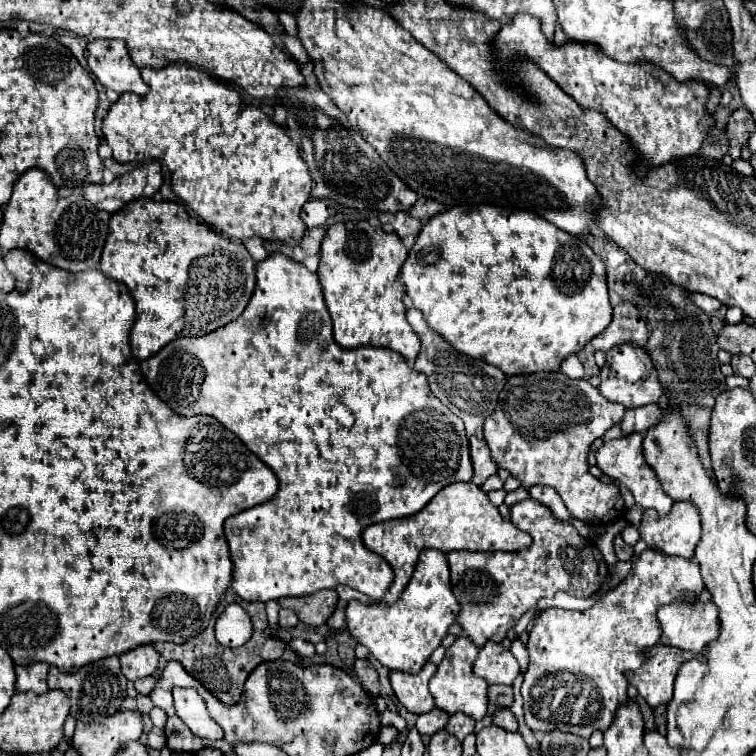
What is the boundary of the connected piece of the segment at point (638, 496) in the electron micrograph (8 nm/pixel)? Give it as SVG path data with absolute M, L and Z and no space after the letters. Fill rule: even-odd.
M633 434L633 436L623 436L619 440L611 440L611 442L605 442L597 452L597 468L611 476L615 482L619 484L625 484L631 492L633 492L633 498L639 506L643 506L645 510L647 508L653 508L657 510L659 514L667 514L673 506L673 500L665 494L663 486L661 486L661 480L657 478L657 474L653 472L653 468L649 468L649 464L645 464L645 458L643 458L643 452L641 452L641 442L643 442L643 434Z

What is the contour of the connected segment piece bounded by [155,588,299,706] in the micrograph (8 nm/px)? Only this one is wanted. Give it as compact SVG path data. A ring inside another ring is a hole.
M229 588L225 592L225 598L221 600L221 604L217 606L217 610L213 612L213 622L207 626L207 630L203 630L199 636L187 640L185 644L175 644L175 642L157 642L155 648L157 652L165 658L165 660L177 660L183 664L183 668L195 678L199 680L215 698L219 698L223 704L231 706L231 704L237 704L239 698L241 698L241 692L243 692L243 684L247 680L247 676L253 672L255 666L259 666L261 662L267 662L267 660L277 660L277 658L285 658L285 660L291 660L295 664L299 664L299 658L295 656L295 652L289 648L289 644L281 642L279 638L265 638L265 628L269 626L267 622L267 614L265 614L265 604L261 602L247 602L243 608L249 612L249 618L253 622L253 636L247 644L239 646L239 648L229 648L229 646L221 646L217 640L215 640L215 630L213 630L213 624L215 620L219 618L219 614L223 612L223 608L227 604L233 604L237 602L239 596L233 592L233 588Z

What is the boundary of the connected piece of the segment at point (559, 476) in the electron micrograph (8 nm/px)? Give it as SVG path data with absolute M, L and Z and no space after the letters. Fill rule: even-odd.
M535 372L529 376L509 376L497 402L497 412L485 420L485 442L491 450L491 458L497 468L509 470L521 486L531 488L535 484L551 486L559 492L569 512L587 524L605 524L623 514L623 498L615 484L601 484L591 476L587 466L587 454L591 444L601 438L611 426L619 424L625 414L621 404L609 402L601 392L585 378L571 380L563 372Z

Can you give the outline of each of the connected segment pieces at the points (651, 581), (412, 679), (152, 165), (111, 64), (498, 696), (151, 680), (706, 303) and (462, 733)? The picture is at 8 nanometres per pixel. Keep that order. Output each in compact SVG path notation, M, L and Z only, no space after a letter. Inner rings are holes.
M647 548L633 558L633 566L627 578L619 582L619 586L609 590L601 598L601 602L597 602L587 612L567 612L561 608L547 608L539 612L529 634L529 670L521 686L521 696L525 700L525 724L531 730L539 732L563 730L587 738L593 734L593 730L607 730L607 726L615 718L617 708L621 706L621 702L627 700L629 682L625 680L625 670L637 670L645 660L641 650L655 646L661 638L661 628L655 616L657 608L669 602L683 600L687 592L699 594L701 590L703 576L697 562L667 556L663 552Z
M427 662L419 674L407 674L407 672L389 672L389 682L393 686L393 692L397 700L413 714L425 714L429 712L433 704L433 696L427 688L431 676L437 672L437 666L433 662Z
M147 162L115 178L111 184L87 184L85 198L99 210L107 210L113 214L135 198L153 196L159 190L161 182L161 166L157 162Z
M93 40L87 44L87 64L95 78L119 94L135 92L145 96L147 84L133 64L125 40Z
M489 686L487 698L489 698L489 704L495 708L499 708L499 706L509 708L513 702L513 690L509 686Z
M153 674L153 676L145 676L145 678L141 678L141 680L135 680L135 688L137 688L139 694L151 694L153 688L157 686L157 680L159 680L157 674Z
M691 294L691 302L697 304L697 306L701 306L709 314L715 314L721 308L721 302L719 300L713 300L713 298L703 296L703 294Z
M457 712L457 714L453 714L453 716L449 718L449 724L447 724L445 728L447 728L447 730L449 730L457 740L463 740L467 734L473 732L475 722L473 722L469 716Z

